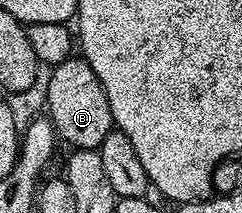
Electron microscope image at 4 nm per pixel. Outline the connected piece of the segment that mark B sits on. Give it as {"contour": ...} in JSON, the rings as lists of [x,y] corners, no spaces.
{"contour":[[[72,55],[64,63],[53,66],[48,84],[45,112],[54,125],[54,132],[63,141],[66,140],[74,149],[97,149],[104,143],[106,136],[115,128],[112,111],[108,107],[108,95],[104,95],[104,87],[100,79],[96,79],[96,71],[81,55]]]}

